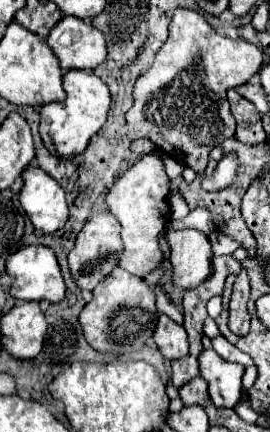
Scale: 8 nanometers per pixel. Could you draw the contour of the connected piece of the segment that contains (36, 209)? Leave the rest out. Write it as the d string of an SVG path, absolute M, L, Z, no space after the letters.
M29 166L23 172L23 180L25 186L21 188L19 202L35 230L43 234L61 230L69 218L69 206L61 184L39 166Z

